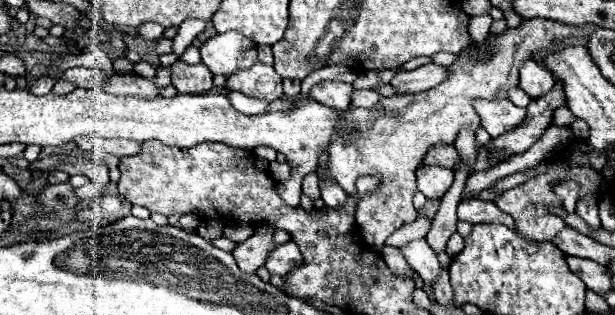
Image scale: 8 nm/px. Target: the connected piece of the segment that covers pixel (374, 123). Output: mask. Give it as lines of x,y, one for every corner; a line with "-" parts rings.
544,18
524,20
520,28
506,28
496,40
488,38
482,44
472,42
450,66
452,76
448,76
444,84
418,94
382,98
374,108
352,110
352,120
356,120
356,128
360,128
360,140
356,140
356,144
332,144
332,148
328,148
330,160
320,180
338,182
348,196
356,196
356,180
360,176
380,176
376,192
358,198
356,204
356,224
366,228
364,242
368,248
380,252
394,230
418,218
412,204
416,192
416,168
422,164
430,146
452,144
460,128
480,126
480,118
476,110
472,110
472,98
506,98
506,92
518,86
518,68
522,60
530,58
534,50
566,36
578,36
578,28

